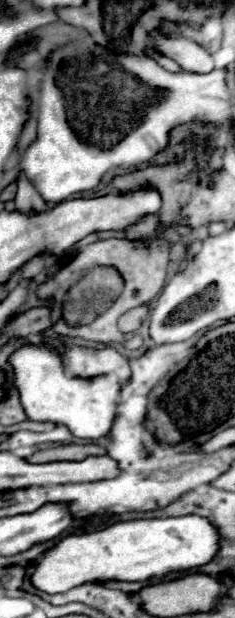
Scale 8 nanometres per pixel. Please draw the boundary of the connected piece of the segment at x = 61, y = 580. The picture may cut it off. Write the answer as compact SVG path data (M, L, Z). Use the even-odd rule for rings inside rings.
M201 516L177 518L137 518L109 524L101 530L69 534L61 538L45 556L33 560L29 582L35 590L57 594L87 582L107 580L149 580L161 578L171 570L191 570L213 560L219 532Z

